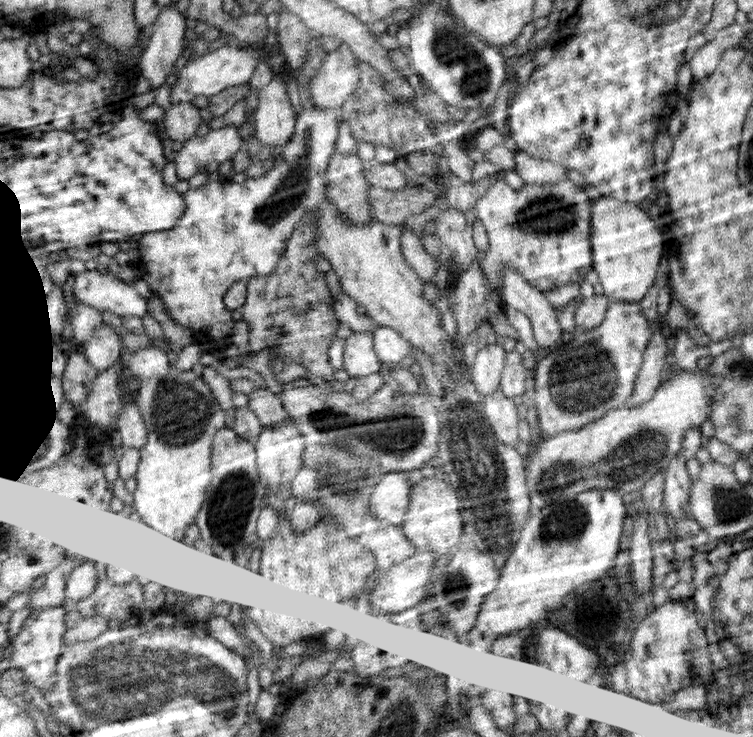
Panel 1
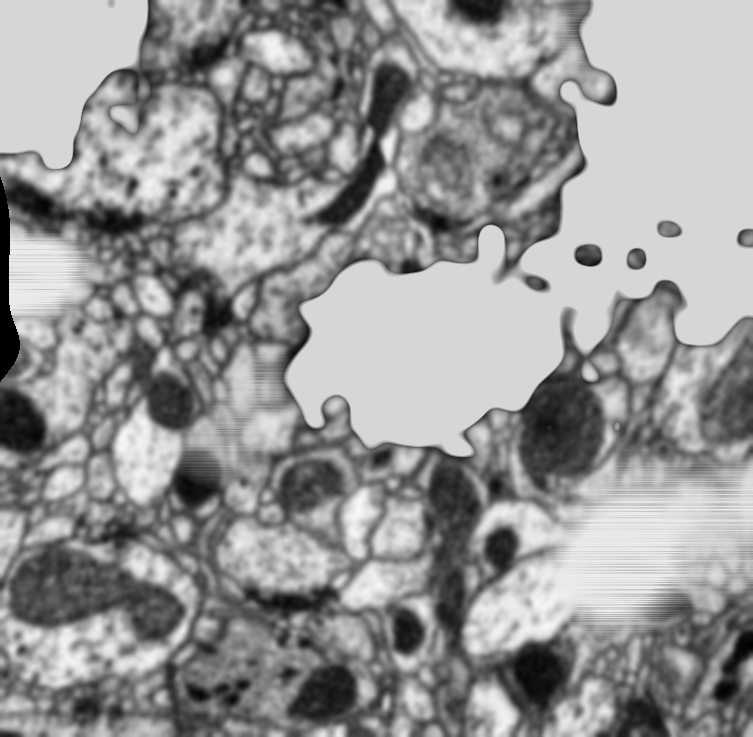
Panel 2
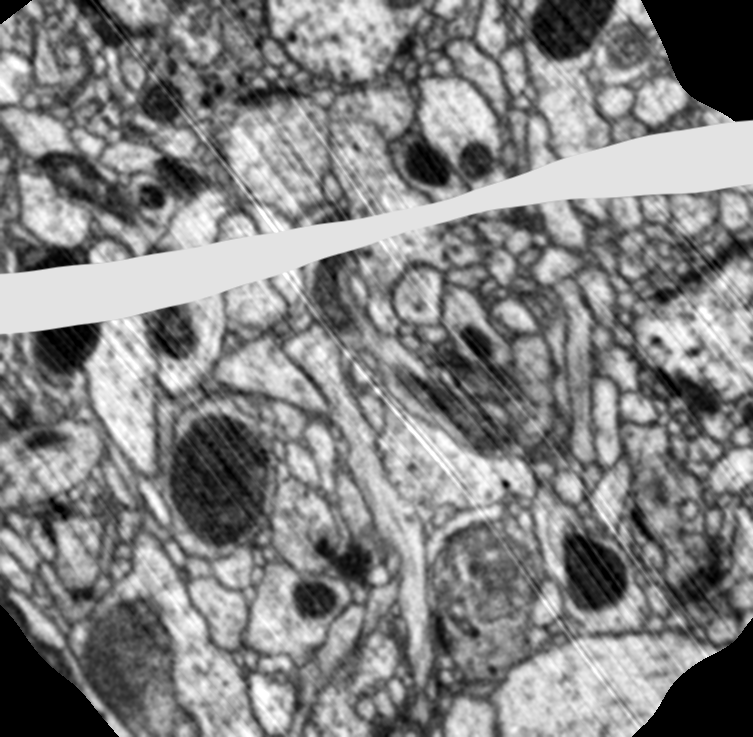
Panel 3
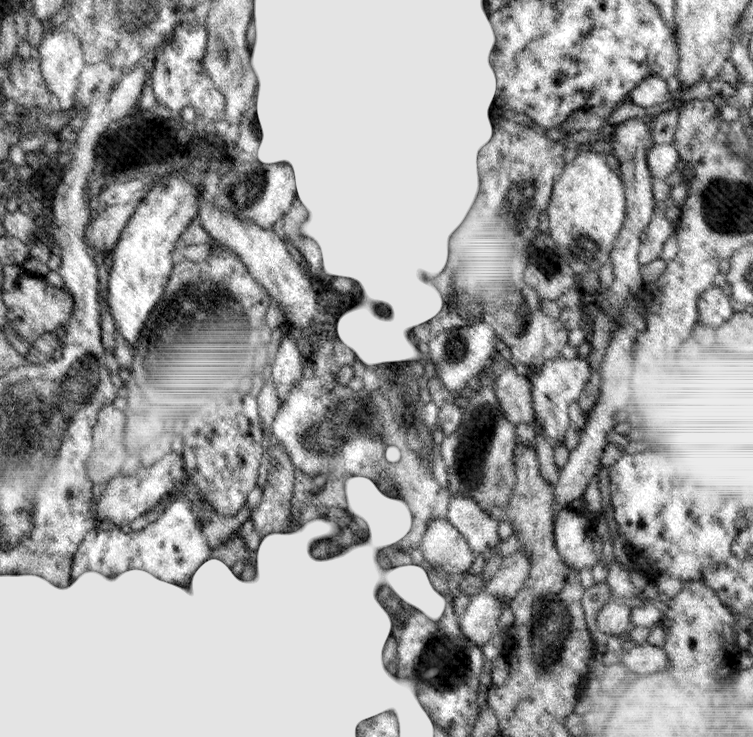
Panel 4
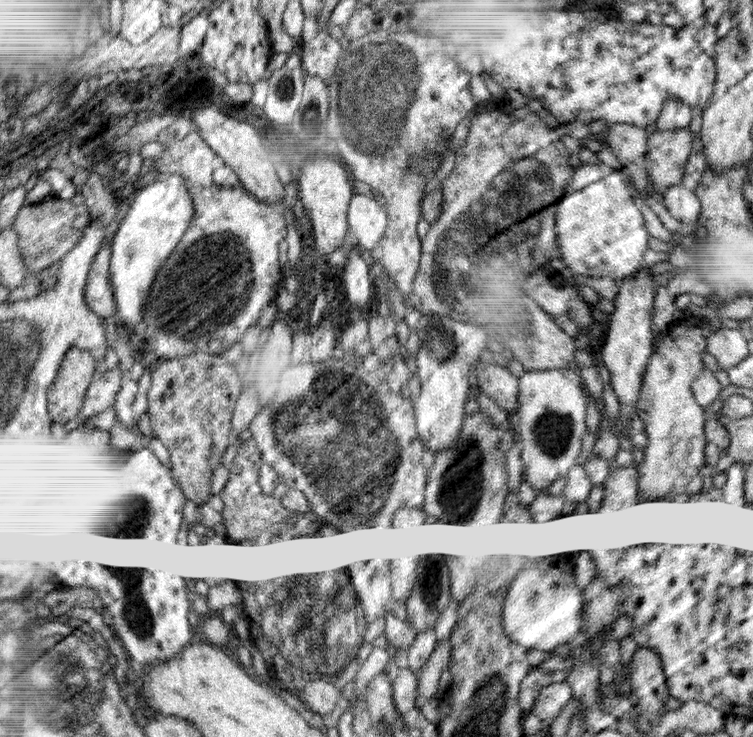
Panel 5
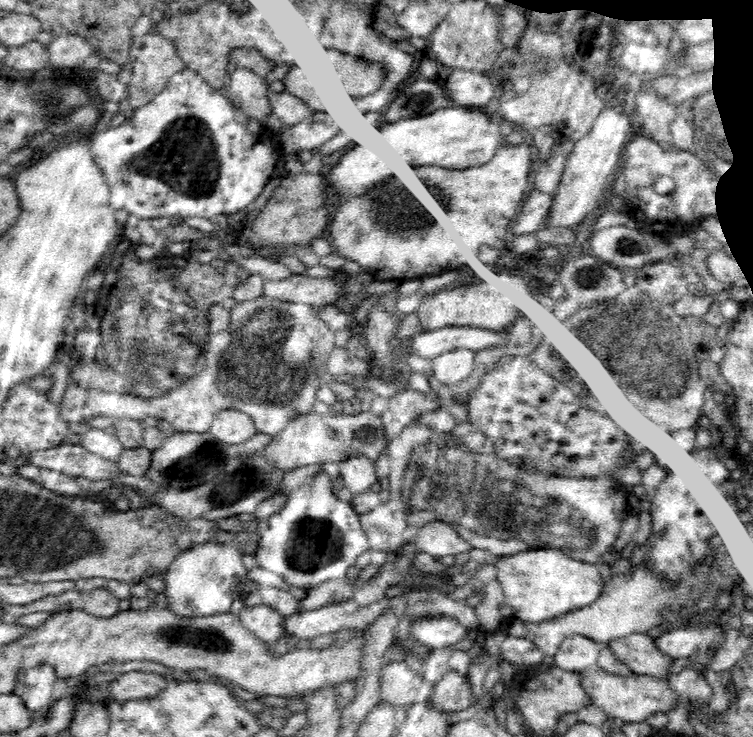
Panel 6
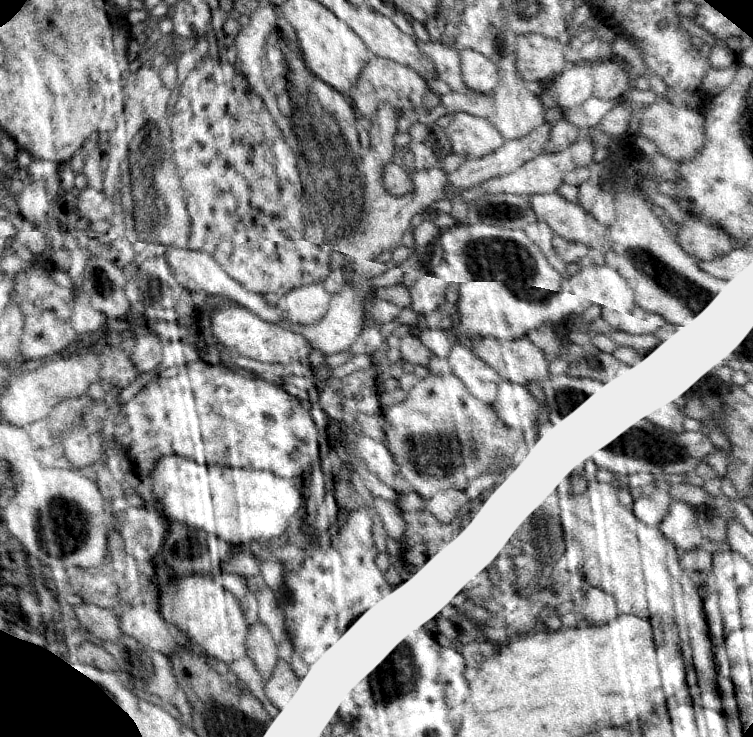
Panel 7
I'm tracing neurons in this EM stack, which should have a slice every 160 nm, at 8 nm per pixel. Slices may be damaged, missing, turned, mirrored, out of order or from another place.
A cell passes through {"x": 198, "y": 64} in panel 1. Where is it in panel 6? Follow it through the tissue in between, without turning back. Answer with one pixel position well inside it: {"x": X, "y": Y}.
{"x": 38, "y": 691}

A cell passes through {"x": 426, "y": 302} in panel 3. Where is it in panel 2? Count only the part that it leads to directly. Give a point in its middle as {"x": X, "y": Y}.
{"x": 270, "y": 431}

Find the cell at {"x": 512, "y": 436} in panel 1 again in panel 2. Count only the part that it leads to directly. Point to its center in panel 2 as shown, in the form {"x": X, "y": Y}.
{"x": 478, "y": 435}

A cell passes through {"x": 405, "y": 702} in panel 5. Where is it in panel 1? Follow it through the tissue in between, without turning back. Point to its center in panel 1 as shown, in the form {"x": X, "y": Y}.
{"x": 219, "y": 145}

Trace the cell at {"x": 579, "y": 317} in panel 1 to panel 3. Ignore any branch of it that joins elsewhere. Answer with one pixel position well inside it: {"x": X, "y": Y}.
{"x": 233, "y": 571}

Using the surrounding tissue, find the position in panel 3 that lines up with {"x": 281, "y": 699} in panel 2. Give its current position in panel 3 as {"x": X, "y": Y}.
{"x": 179, "y": 47}

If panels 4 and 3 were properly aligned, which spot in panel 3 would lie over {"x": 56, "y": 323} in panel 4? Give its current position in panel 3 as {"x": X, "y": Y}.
{"x": 101, "y": 539}

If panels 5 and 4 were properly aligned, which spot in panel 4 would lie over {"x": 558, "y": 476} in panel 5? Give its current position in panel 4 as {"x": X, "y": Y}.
{"x": 561, "y": 460}

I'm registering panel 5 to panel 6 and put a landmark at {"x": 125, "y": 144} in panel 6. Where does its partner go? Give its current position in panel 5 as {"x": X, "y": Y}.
{"x": 112, "y": 607}

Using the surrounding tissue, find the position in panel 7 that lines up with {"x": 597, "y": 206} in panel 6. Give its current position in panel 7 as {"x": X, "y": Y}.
{"x": 101, "y": 339}

